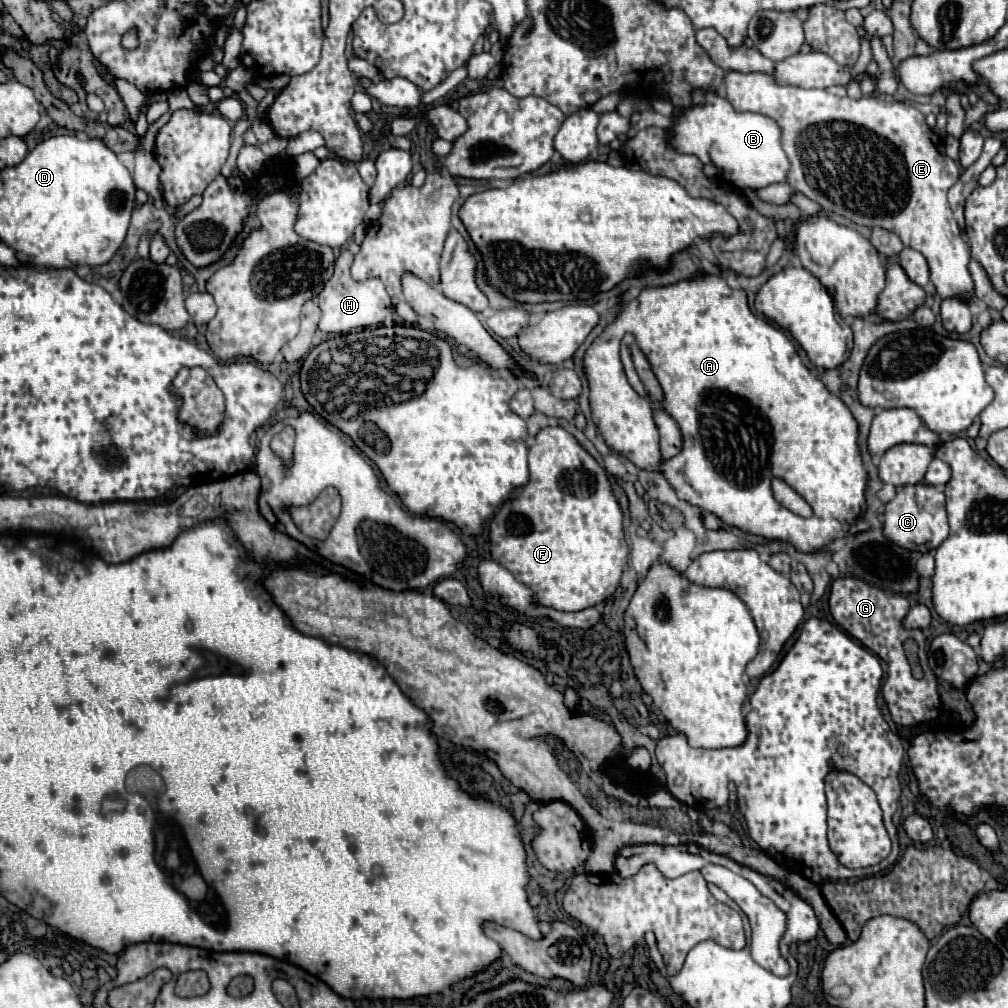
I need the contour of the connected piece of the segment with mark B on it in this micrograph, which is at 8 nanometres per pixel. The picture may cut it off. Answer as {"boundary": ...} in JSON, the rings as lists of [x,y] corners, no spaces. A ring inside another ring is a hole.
{"boundary":[[[695,90],[693,106],[681,110],[675,118],[677,126],[671,128],[671,146],[683,154],[695,154],[703,164],[713,164],[721,170],[723,178],[737,188],[765,188],[769,184],[785,182],[789,174],[789,160],[781,148],[781,128],[769,116],[755,112],[735,112],[727,98],[717,96],[715,92]]]}

